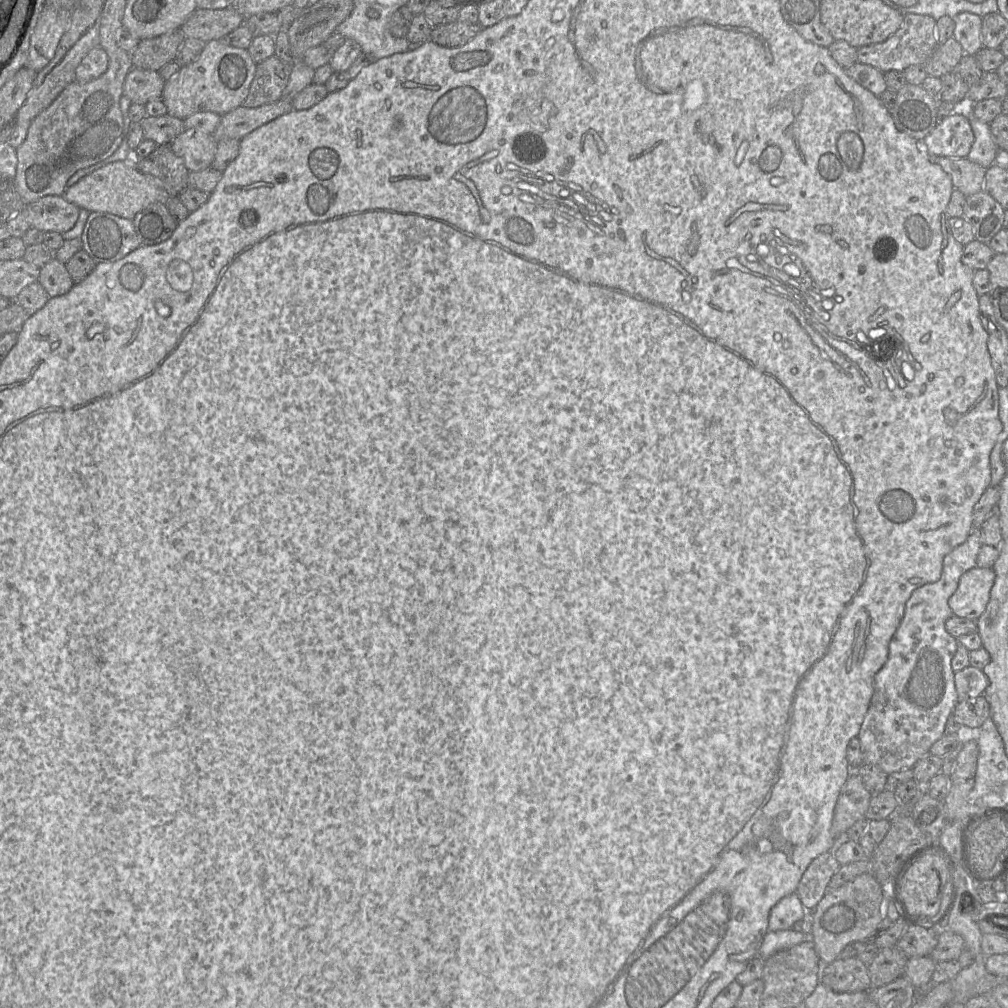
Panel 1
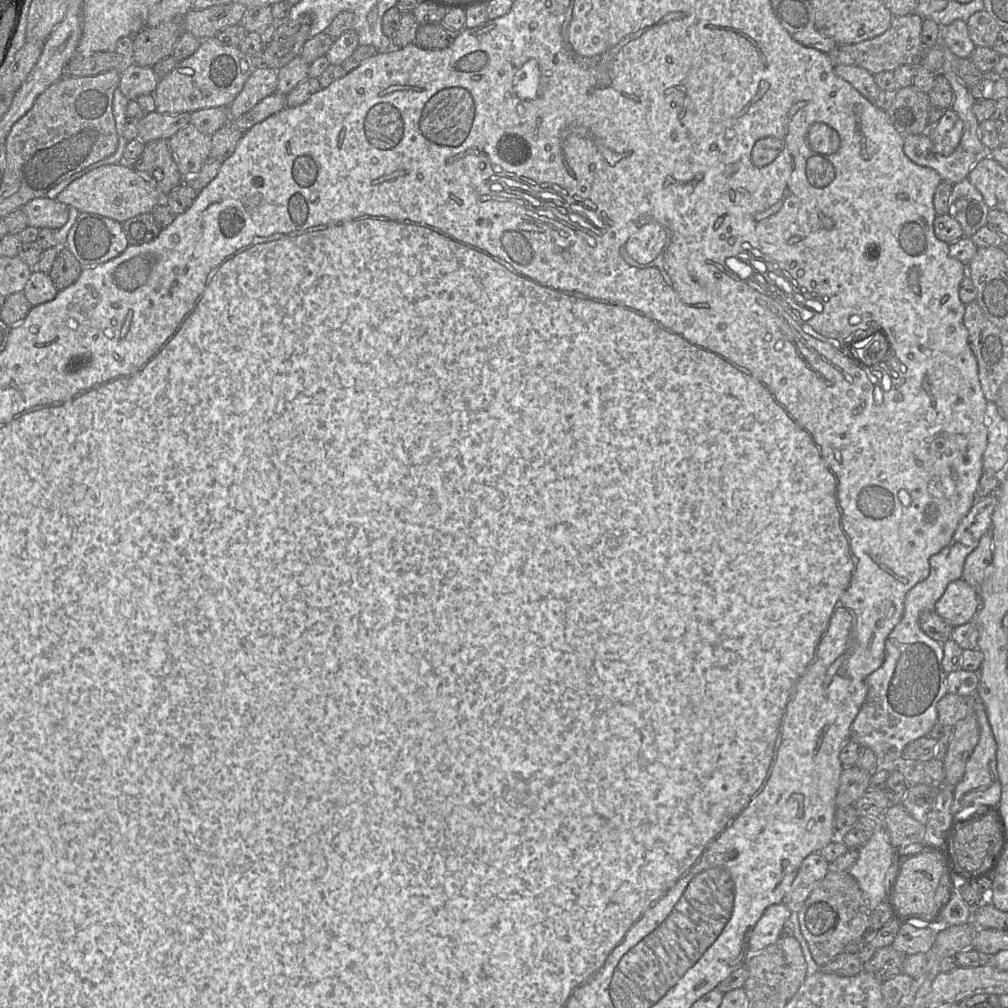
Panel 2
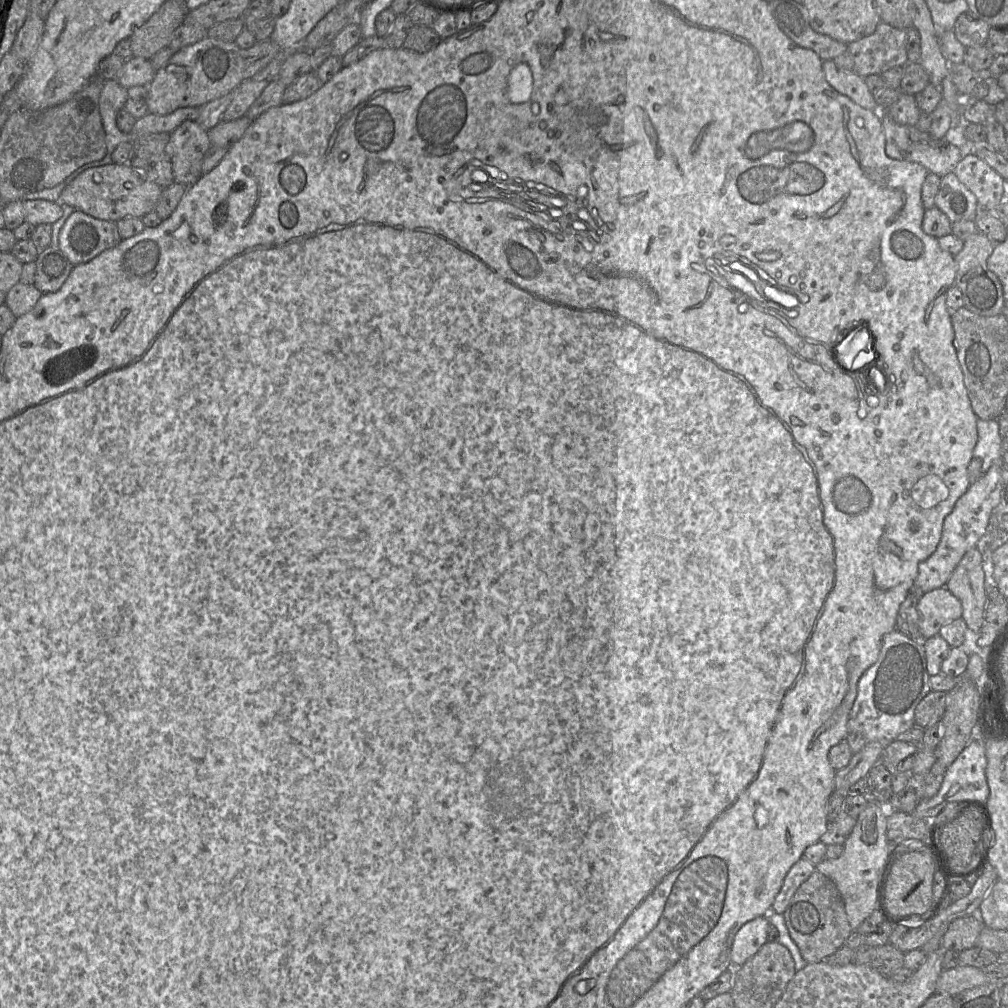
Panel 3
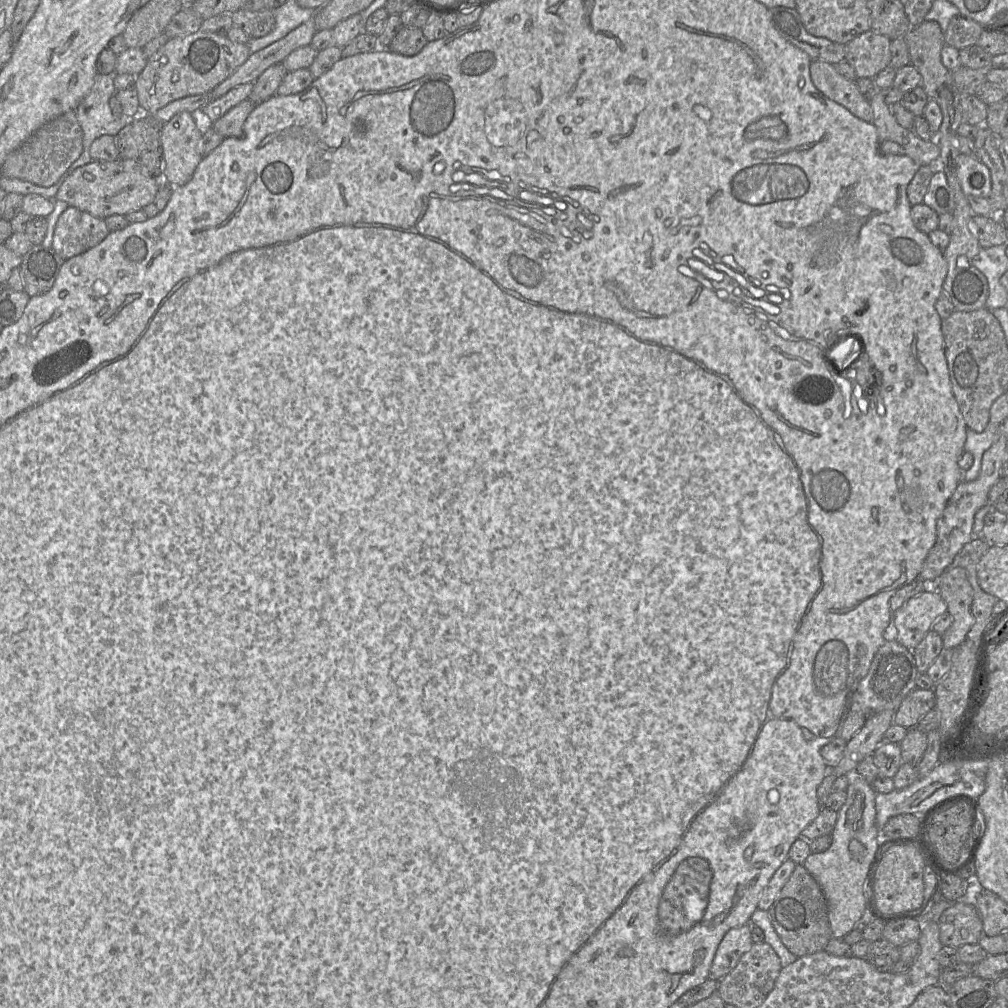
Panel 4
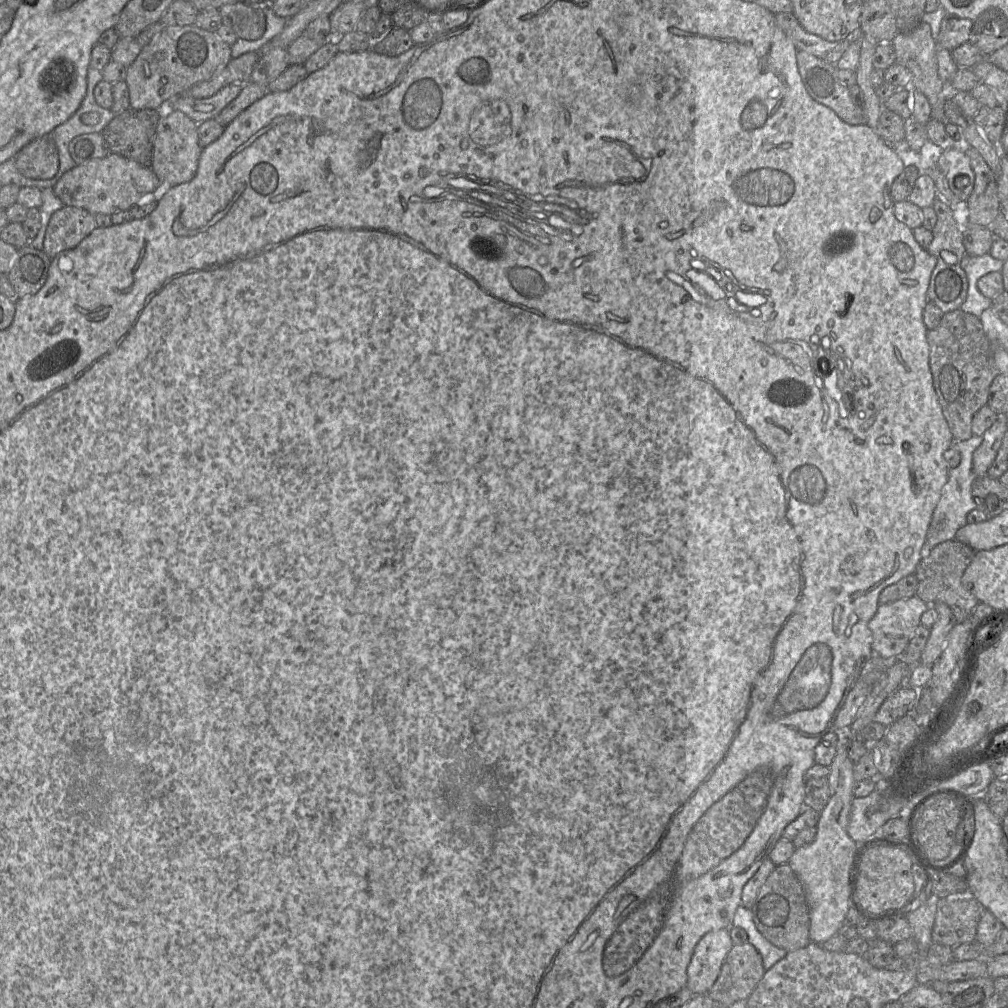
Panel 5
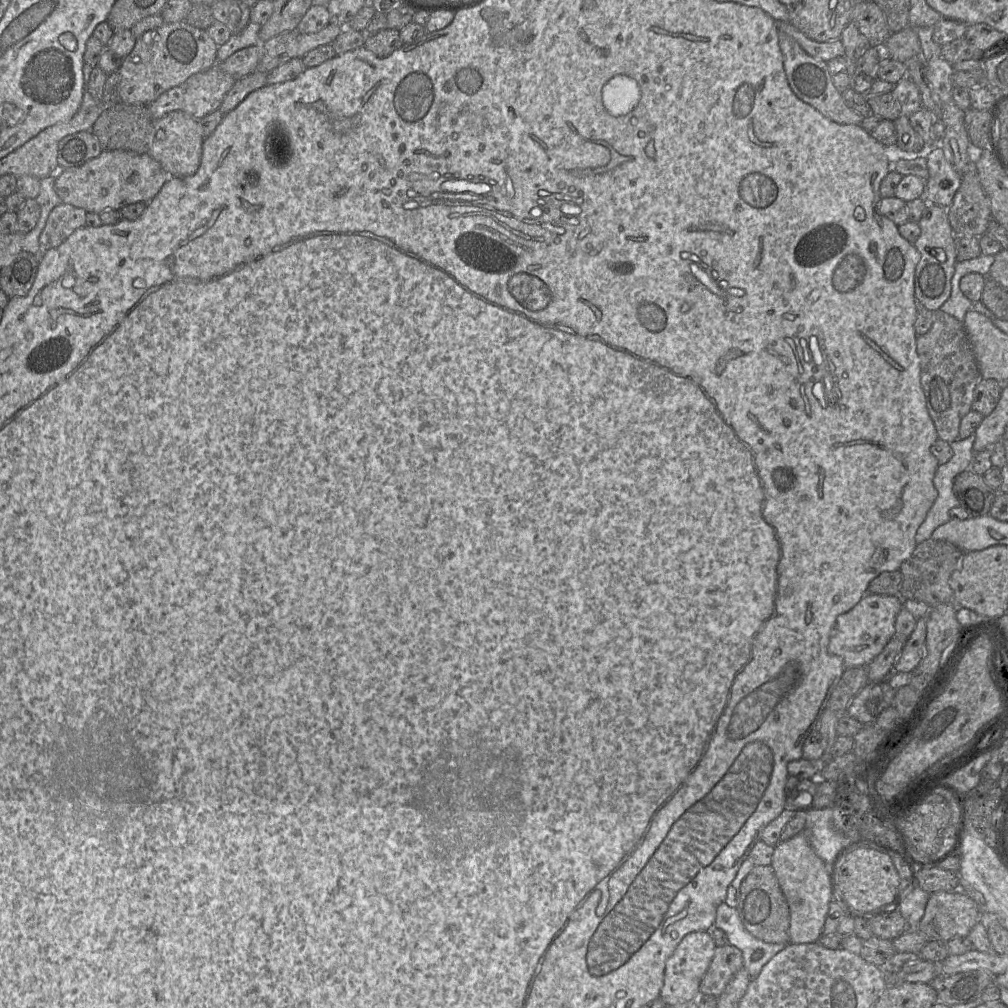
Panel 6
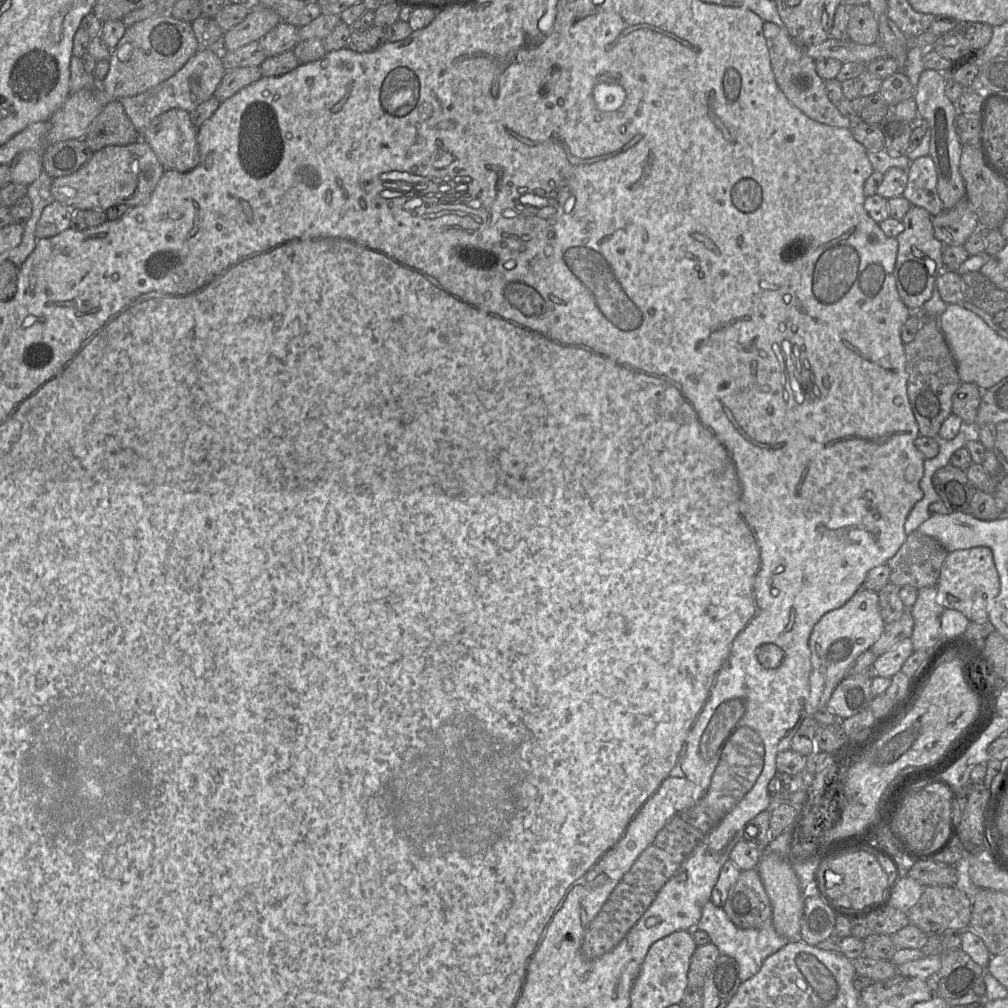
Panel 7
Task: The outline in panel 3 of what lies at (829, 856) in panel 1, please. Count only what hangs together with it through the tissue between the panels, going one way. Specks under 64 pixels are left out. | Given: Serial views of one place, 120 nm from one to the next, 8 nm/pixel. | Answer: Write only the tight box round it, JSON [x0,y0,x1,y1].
[770,857,816,914]

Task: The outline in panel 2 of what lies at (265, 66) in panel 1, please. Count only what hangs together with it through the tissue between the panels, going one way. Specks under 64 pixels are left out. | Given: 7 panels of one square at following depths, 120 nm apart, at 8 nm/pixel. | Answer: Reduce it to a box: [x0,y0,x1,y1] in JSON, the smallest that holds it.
[228,68,278,118]

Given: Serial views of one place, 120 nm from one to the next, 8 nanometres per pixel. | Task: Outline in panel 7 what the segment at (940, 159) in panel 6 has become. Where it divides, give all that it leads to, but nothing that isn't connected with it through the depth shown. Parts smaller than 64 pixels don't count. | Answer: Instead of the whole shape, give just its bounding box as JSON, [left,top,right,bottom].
[902,155,943,217]

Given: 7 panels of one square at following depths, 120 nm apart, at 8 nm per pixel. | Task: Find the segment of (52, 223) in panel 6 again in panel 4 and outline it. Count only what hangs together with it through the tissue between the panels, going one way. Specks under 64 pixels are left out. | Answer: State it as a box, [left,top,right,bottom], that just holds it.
[52,206,109,260]

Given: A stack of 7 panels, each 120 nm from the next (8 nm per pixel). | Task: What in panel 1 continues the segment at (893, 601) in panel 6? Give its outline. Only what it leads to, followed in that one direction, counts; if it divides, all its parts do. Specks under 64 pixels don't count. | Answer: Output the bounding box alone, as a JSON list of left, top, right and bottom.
[948,567,994,621]

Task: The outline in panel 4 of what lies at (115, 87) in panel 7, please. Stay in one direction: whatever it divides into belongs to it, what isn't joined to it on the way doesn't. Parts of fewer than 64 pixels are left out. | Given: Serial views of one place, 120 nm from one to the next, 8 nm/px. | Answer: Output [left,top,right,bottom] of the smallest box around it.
[135,31,250,114]

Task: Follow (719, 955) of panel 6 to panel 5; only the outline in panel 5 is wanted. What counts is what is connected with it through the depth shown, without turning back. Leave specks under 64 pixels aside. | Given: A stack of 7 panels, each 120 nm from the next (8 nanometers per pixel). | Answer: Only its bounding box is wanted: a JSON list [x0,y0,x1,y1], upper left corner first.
[707,945,765,1006]

